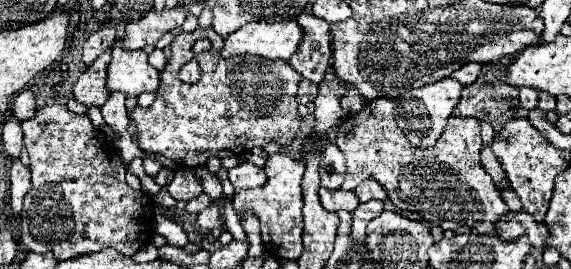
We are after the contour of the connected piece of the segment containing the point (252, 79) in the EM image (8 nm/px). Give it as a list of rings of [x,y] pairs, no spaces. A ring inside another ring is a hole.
[[[195,29],[193,33],[181,33],[175,37],[171,51],[173,57],[169,65],[161,71],[161,85],[157,91],[157,99],[149,107],[135,107],[129,117],[137,125],[137,141],[139,149],[143,149],[151,159],[167,157],[173,159],[179,167],[195,169],[203,167],[211,155],[225,159],[239,153],[249,153],[253,147],[265,147],[267,143],[275,141],[279,147],[291,145],[295,135],[301,127],[301,115],[297,113],[297,87],[301,81],[301,75],[281,59],[265,59],[255,55],[241,55],[241,57],[229,57],[223,59],[219,55],[223,47],[223,37],[213,33],[211,29]],[[207,37],[211,41],[211,49],[197,55],[197,63],[201,67],[201,79],[195,85],[187,85],[179,81],[179,69],[189,61],[189,47],[197,41]],[[291,97],[293,107],[283,107],[283,99]]]

